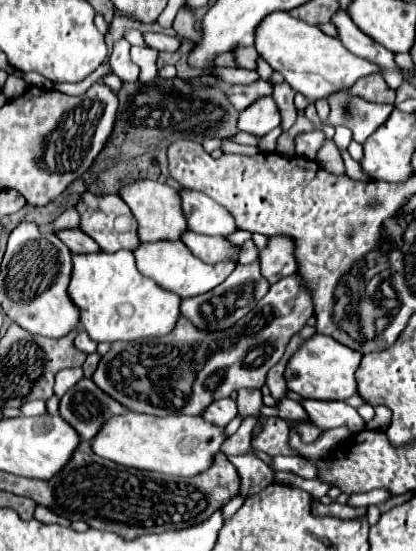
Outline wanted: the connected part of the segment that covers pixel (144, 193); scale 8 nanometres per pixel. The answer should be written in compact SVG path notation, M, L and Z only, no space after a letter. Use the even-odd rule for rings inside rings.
M135 180L131 184L123 184L123 190L119 190L119 196L131 208L131 214L137 220L137 234L139 234L141 242L179 240L183 230L187 230L179 192L175 188L171 188L169 184L161 184L161 182L153 182L153 180Z

